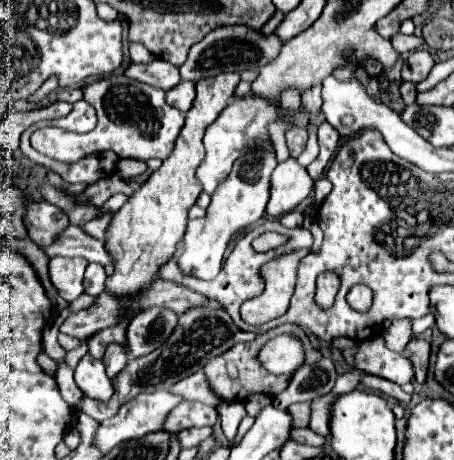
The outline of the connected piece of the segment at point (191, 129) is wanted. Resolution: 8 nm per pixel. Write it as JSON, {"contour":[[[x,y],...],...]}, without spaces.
{"contour":[[[233,72],[197,82],[197,98],[193,102],[193,108],[185,116],[185,126],[175,140],[171,156],[163,160],[163,166],[155,170],[115,214],[107,232],[107,248],[111,248],[115,256],[115,274],[107,278],[109,292],[127,296],[127,292],[139,292],[139,288],[147,288],[147,284],[157,278],[159,266],[175,256],[177,244],[183,240],[187,226],[187,210],[201,194],[195,170],[205,156],[203,134],[207,126],[213,124],[223,112],[237,84],[239,74]]]}

